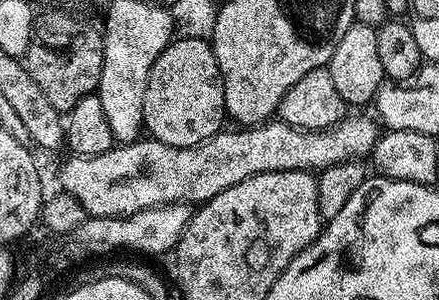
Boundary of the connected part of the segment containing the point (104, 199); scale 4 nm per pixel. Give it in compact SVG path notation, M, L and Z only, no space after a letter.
M348 114L341 122L320 132L306 132L289 126L284 120L272 118L246 130L235 130L239 132L221 130L213 138L201 142L196 148L178 148L154 138L140 138L131 144L119 144L110 148L108 152L96 156L72 155L70 157L72 160L65 161L63 169L59 172L58 187L73 194L77 202L85 206L88 217L128 216L162 204L198 206L221 194L221 190L229 190L229 186L237 186L237 182L245 182L245 178L253 178L258 172L322 170L329 166L337 166L346 160L363 160L370 157L373 146L381 135L381 128L370 115L368 116Z

